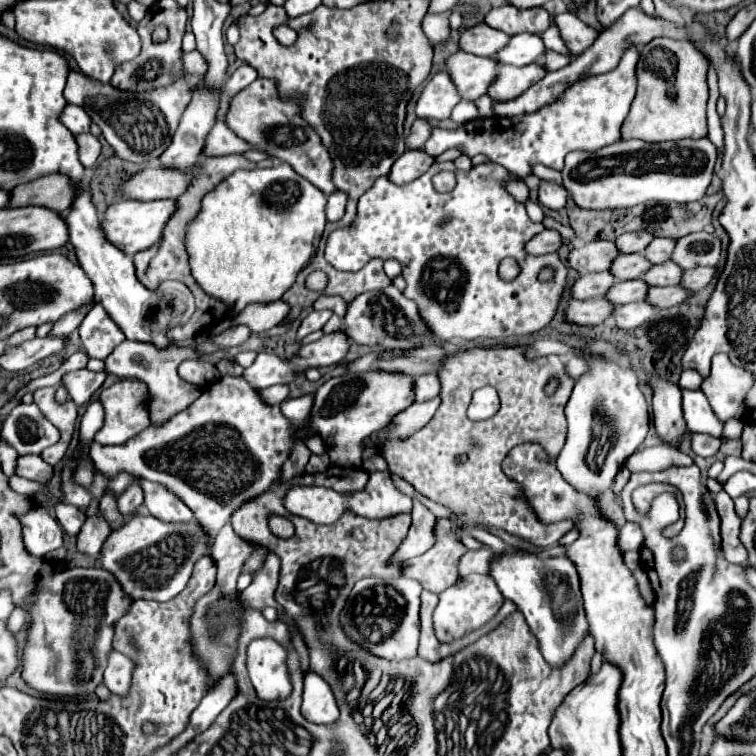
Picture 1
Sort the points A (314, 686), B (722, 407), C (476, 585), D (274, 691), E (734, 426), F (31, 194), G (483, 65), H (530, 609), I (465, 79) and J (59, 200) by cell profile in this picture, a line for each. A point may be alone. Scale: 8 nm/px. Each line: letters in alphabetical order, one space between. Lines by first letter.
A
B
C
D
E
F J
G I
H

